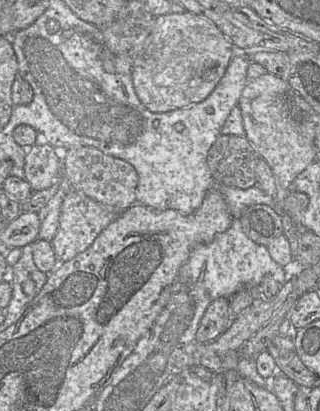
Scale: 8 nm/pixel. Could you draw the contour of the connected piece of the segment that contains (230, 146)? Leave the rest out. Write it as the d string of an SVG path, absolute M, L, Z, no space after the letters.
M220 135L207 154L207 166L217 184L247 189L256 185L256 165L260 158L245 136Z

